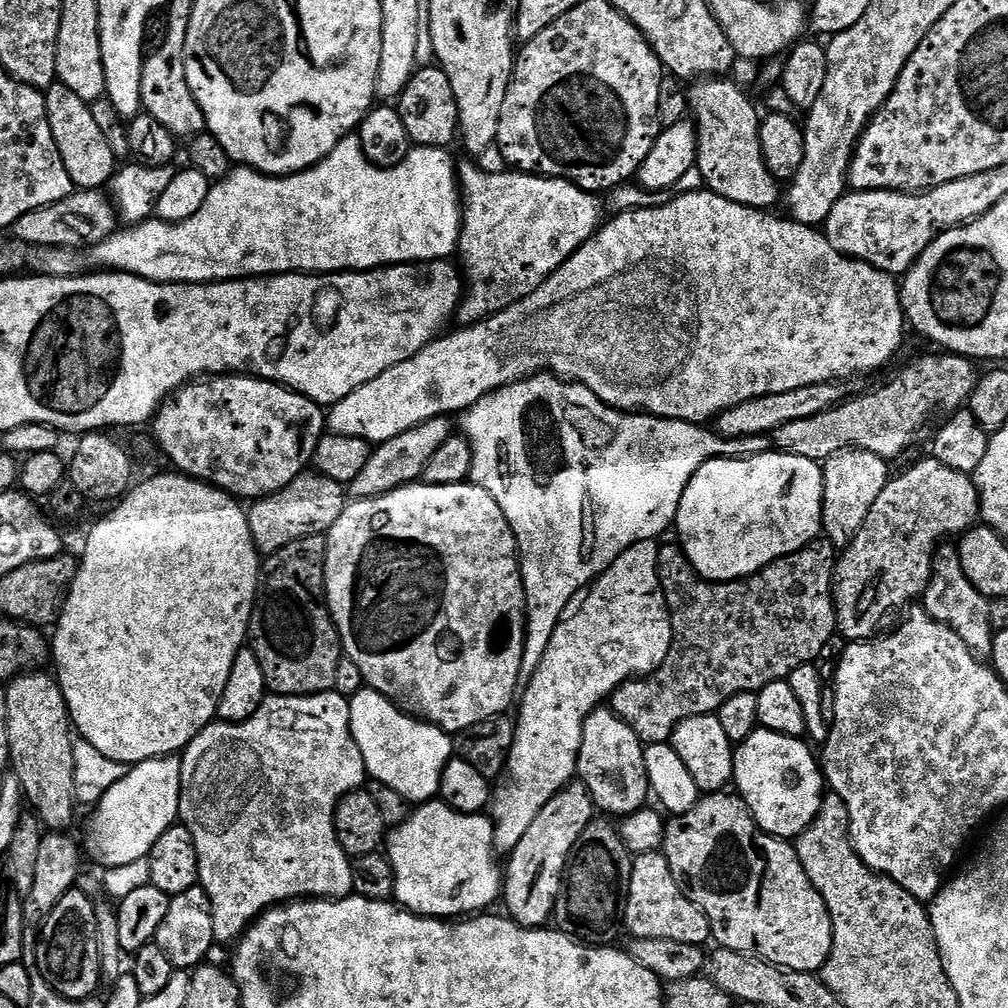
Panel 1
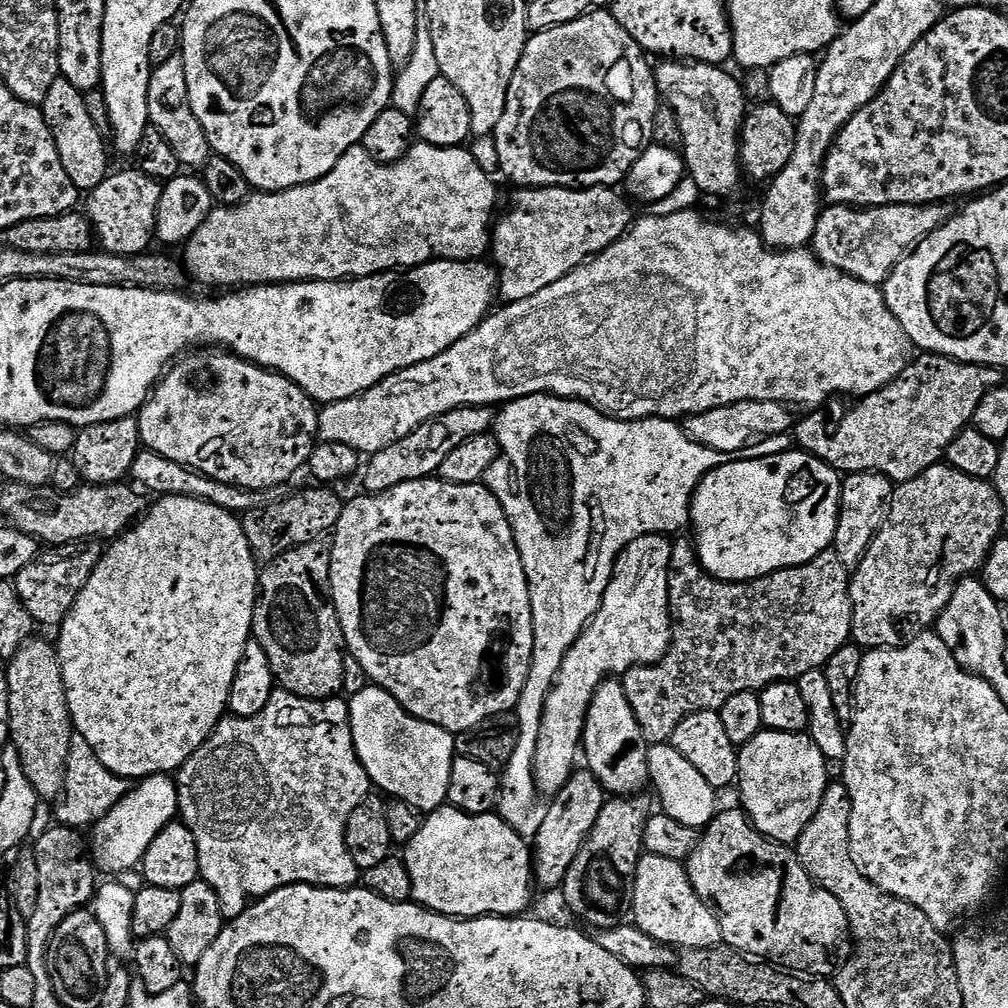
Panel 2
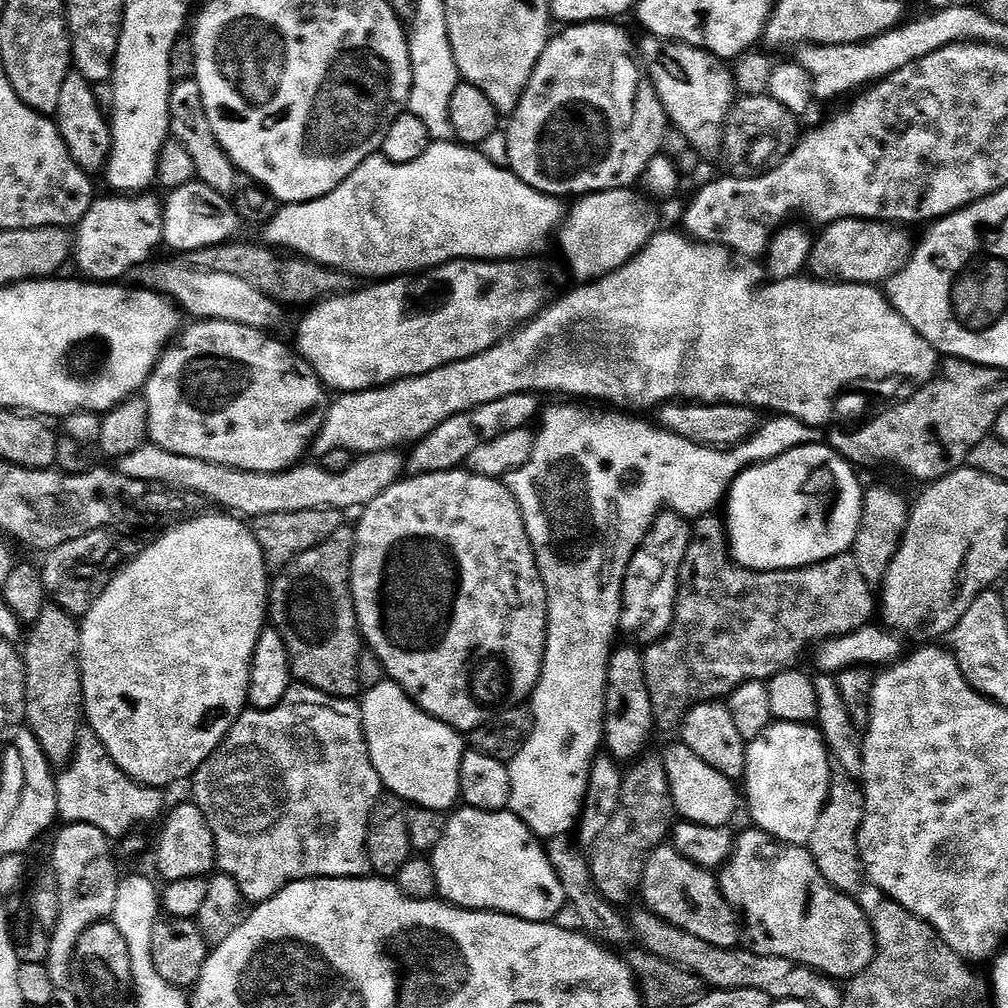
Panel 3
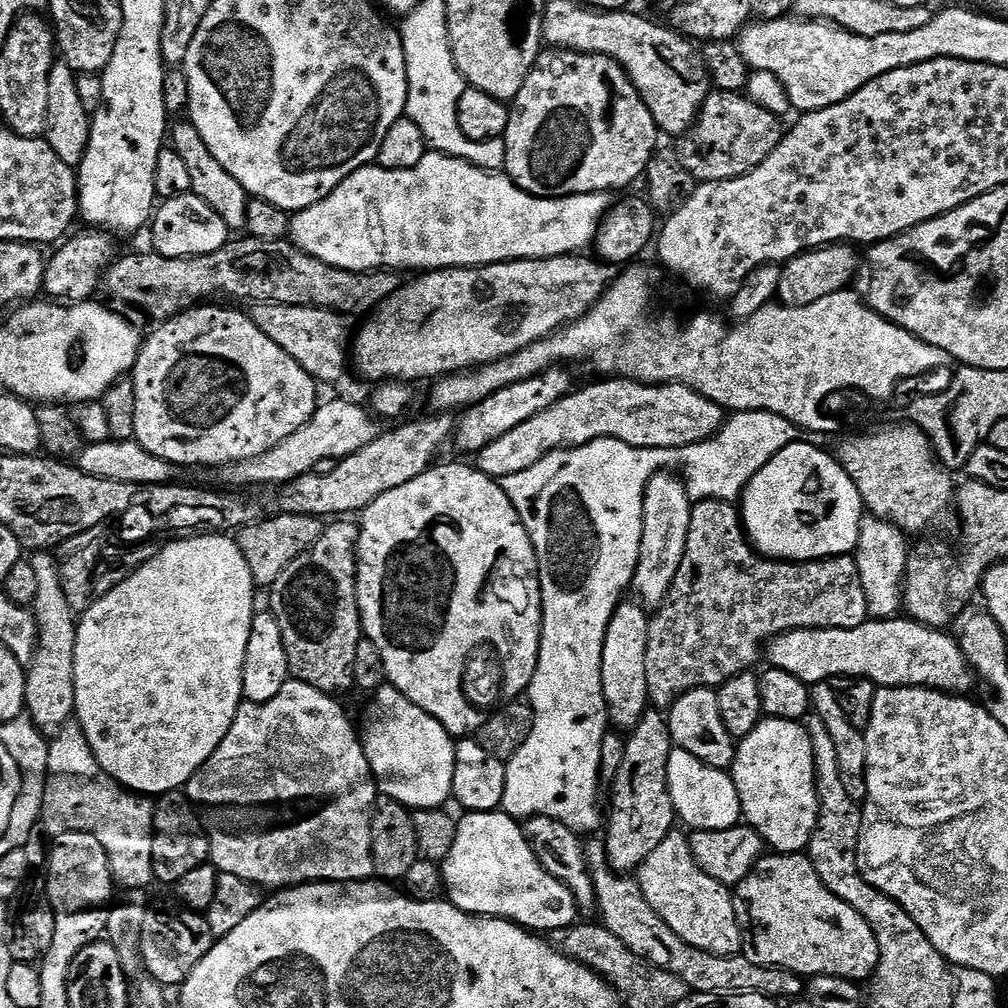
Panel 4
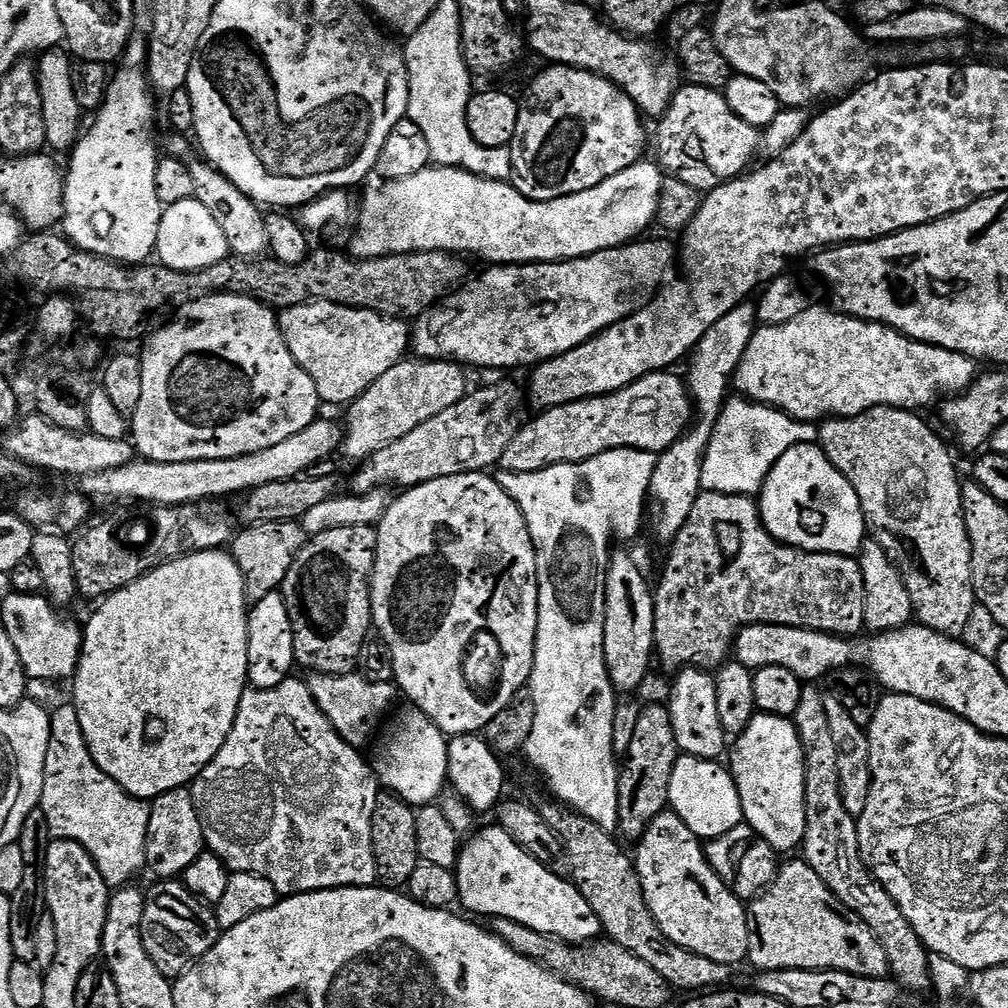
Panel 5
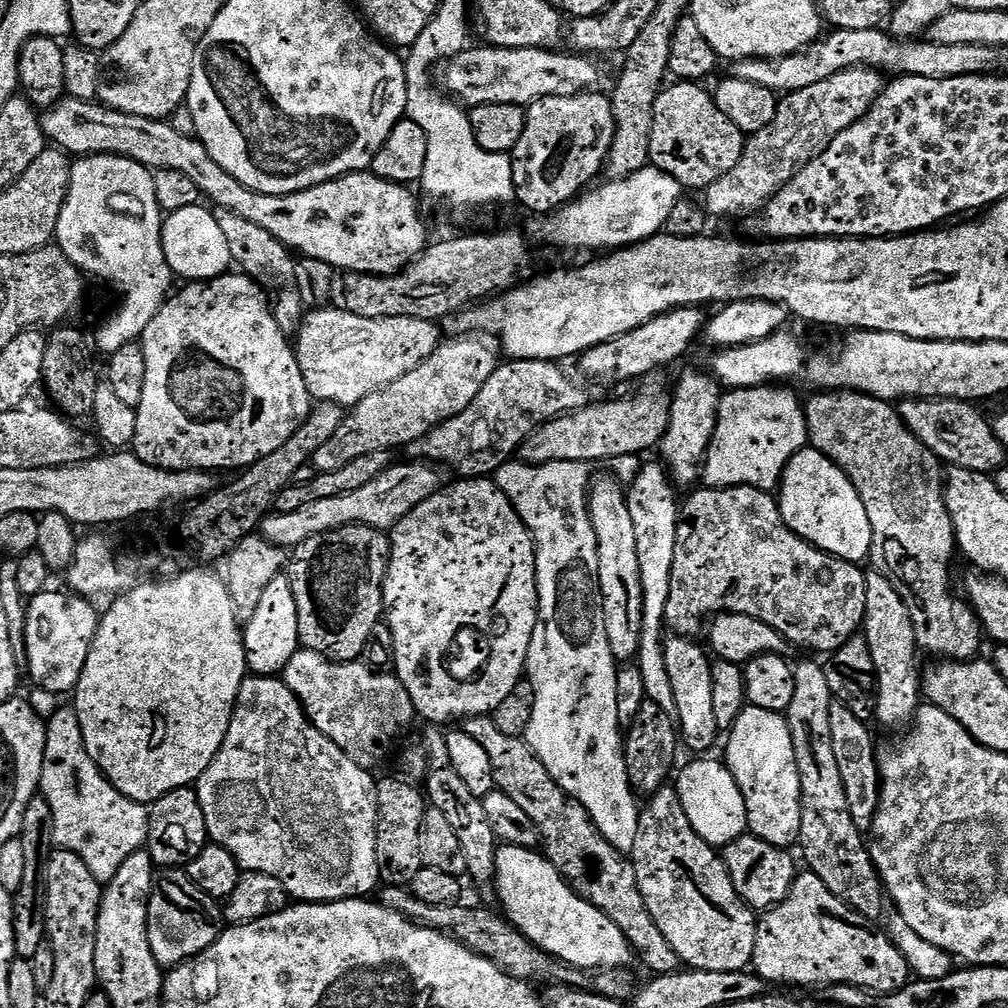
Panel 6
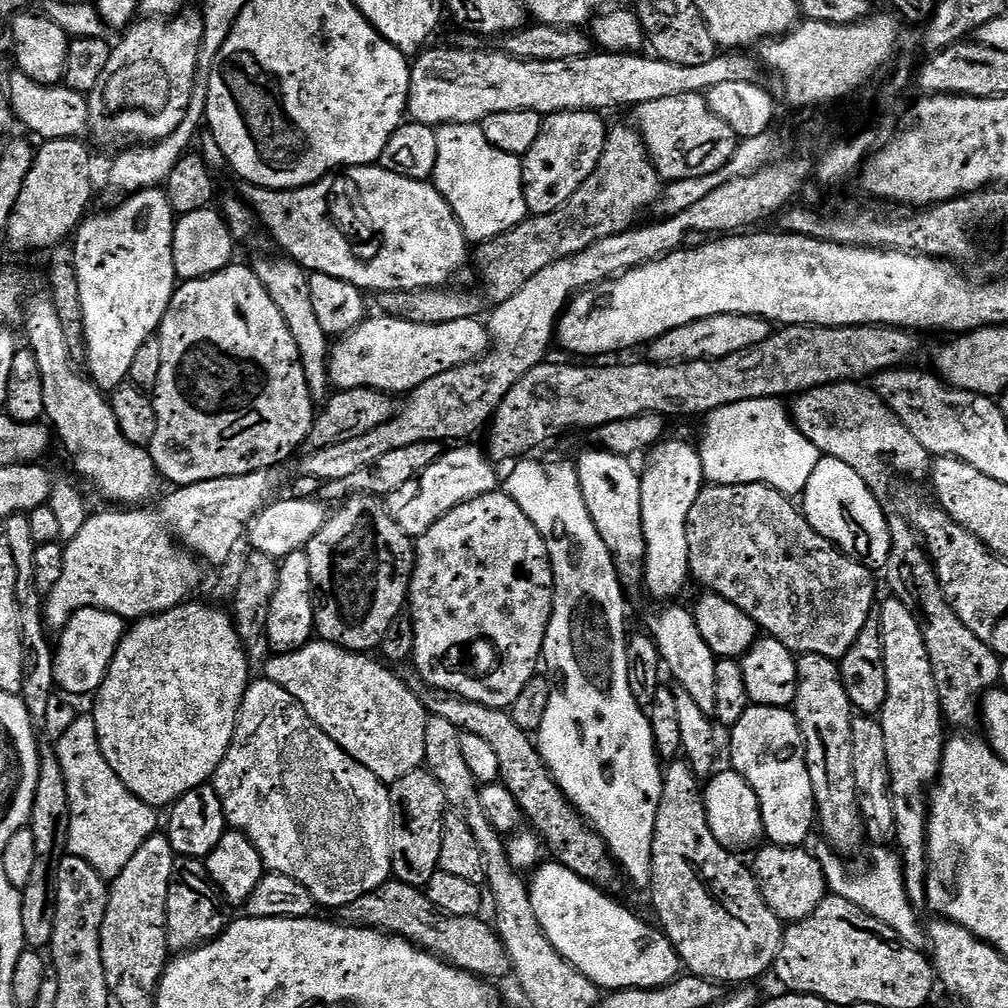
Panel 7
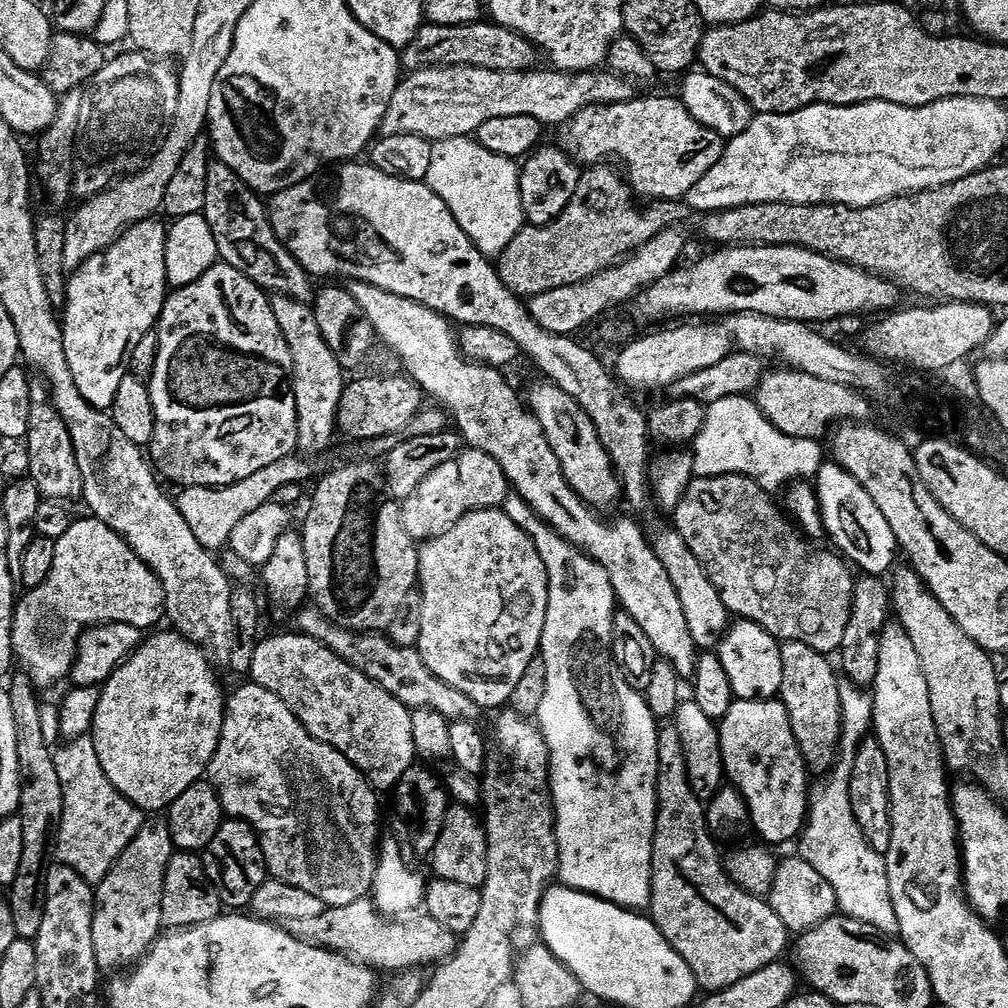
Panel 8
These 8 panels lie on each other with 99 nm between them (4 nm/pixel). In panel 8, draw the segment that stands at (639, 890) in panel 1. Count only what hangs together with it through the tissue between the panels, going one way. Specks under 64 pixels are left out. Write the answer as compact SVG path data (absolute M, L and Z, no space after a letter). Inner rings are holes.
M673 726L673 728L661 727L659 733L658 782L656 783L656 833L654 834L654 850L652 851L652 902L650 905L650 918L656 923L658 930L666 938L666 942L670 942L670 946L682 959L684 959L686 966L690 966L690 970L694 974L697 985L699 985L705 993L711 994L720 992L724 988L734 986L734 982L742 982L742 978L746 978L750 974L754 974L766 966L777 963L777 961L783 957L780 955L783 954L784 947L788 944L790 933L788 927L782 922L782 918L778 918L778 914L774 914L774 910L768 905L767 899L752 896L750 893L742 891L741 888L728 877L728 873L724 871L722 852L716 849L716 847L718 847L717 841L714 839L712 833L708 831L705 801L699 800L699 798L696 797L692 789L692 783L688 777L684 747L680 741L680 729L676 726Z

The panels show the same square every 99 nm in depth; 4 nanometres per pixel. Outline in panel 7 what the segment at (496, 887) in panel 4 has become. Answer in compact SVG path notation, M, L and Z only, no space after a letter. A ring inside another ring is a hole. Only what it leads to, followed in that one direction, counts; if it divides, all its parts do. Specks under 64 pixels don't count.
M555 862L541 863L531 876L528 899L532 901L534 918L544 931L545 938L556 947L558 954L571 962L575 971L581 972L597 988L661 988L663 984L668 984L681 975L680 958L671 944L661 939L655 931L652 933L630 909L615 904L608 896L603 896L600 893L603 891L597 885L589 884L578 874L574 874L574 870Z

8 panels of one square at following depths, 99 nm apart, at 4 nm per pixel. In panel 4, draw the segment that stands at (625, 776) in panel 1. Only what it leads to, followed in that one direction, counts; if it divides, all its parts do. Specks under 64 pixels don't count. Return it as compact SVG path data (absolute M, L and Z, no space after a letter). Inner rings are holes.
M621 602L610 618L602 646L602 690L608 711L608 722L613 729L635 728L642 714L649 711L646 686L646 642L650 616L639 603Z

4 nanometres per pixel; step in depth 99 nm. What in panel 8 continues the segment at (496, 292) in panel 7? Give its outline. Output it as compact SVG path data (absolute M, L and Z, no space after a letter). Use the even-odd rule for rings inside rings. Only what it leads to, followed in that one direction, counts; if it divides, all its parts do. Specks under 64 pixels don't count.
M608 166L589 167L581 175L574 198L557 220L521 228L514 242L498 257L502 282L514 295L531 298L594 278L594 274L614 268L633 255L659 232L681 223L686 213L683 203L656 202L649 212L639 212L627 179L604 167Z

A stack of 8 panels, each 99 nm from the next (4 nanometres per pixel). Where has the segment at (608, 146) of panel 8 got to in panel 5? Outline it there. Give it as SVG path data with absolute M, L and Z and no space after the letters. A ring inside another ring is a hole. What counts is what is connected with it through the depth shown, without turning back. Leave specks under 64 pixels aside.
M691 82L677 87L670 106L657 124L660 125L656 128L656 152L660 155L661 169L701 194L711 192L718 182L737 179L749 167L747 164L762 136L761 129L742 122L742 118L730 110L723 91Z

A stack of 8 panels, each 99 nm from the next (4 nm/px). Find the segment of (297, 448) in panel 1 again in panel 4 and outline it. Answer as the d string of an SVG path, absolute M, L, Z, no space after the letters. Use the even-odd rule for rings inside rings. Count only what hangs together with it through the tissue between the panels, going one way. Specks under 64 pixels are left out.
M193 306L188 311L179 312L172 319L163 321L157 327L160 329L149 340L147 337L143 341L140 354L136 358L136 366L130 373L134 388L134 430L136 431L134 439L146 450L150 450L150 454L154 454L174 466L180 466L180 464L223 466L242 462L246 458L258 458L262 454L266 454L266 450L278 446L278 442L290 438L290 434L294 434L294 430L302 430L302 426L306 426L306 422L310 422L310 418L318 407L317 381L313 380L310 374L306 374L306 370L302 370L302 366L298 366L298 362L294 362L294 358L290 358L290 354L286 354L286 350L282 350L282 346L278 346L278 342L270 342L270 338L266 338L266 334L262 334L262 330L258 330L251 315L244 313L243 316L242 313L234 312L230 308L208 307L212 306Z

